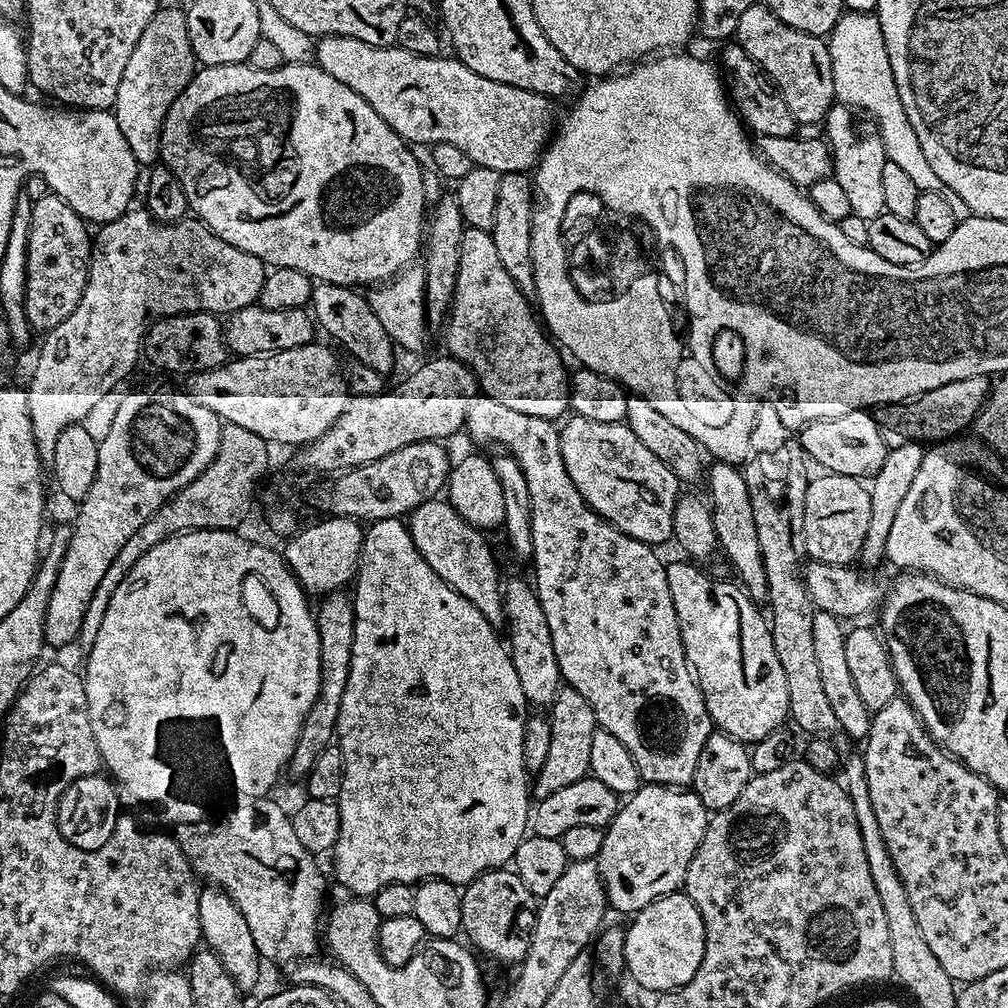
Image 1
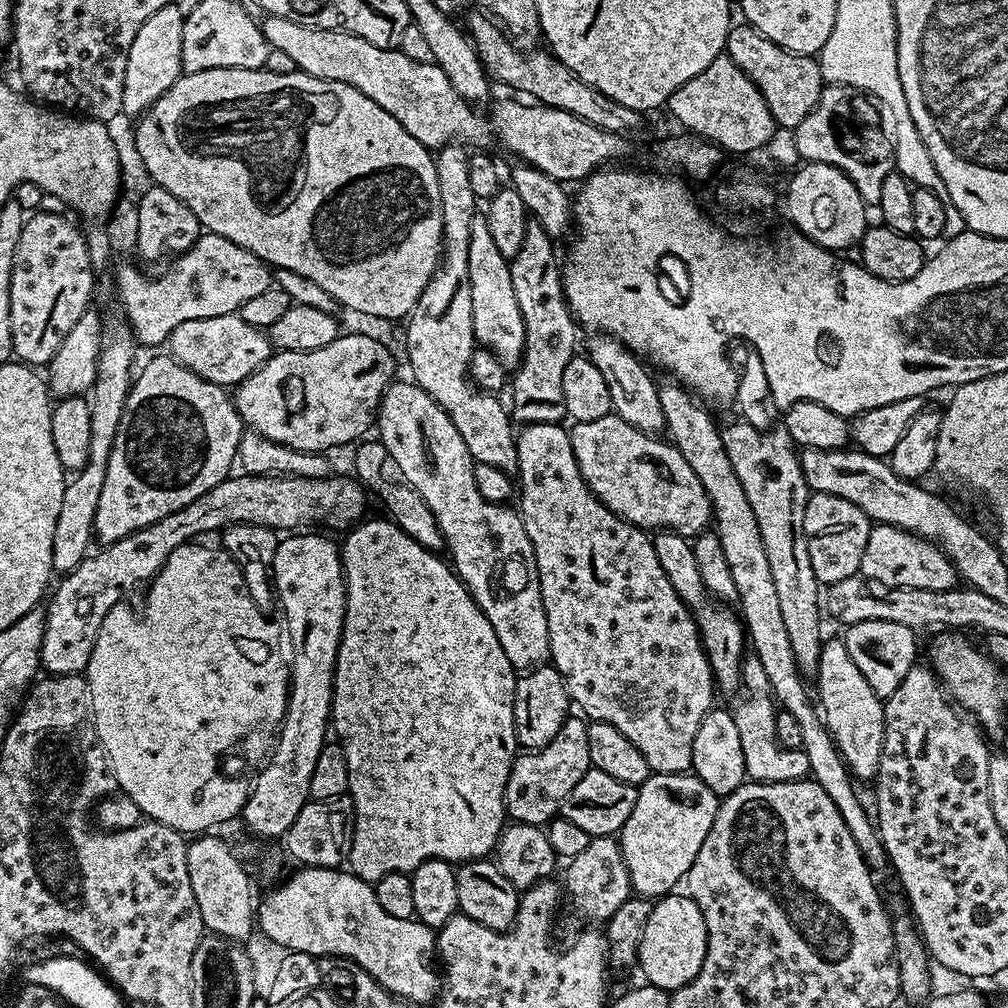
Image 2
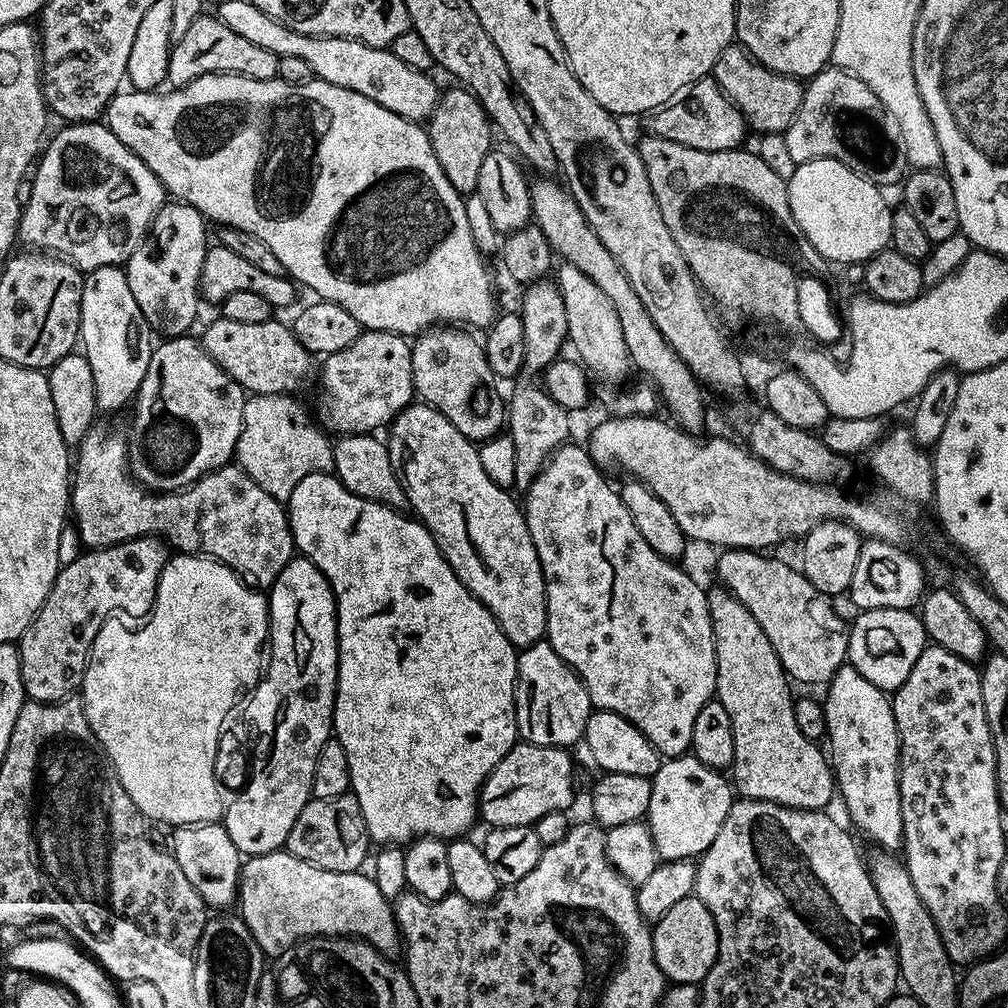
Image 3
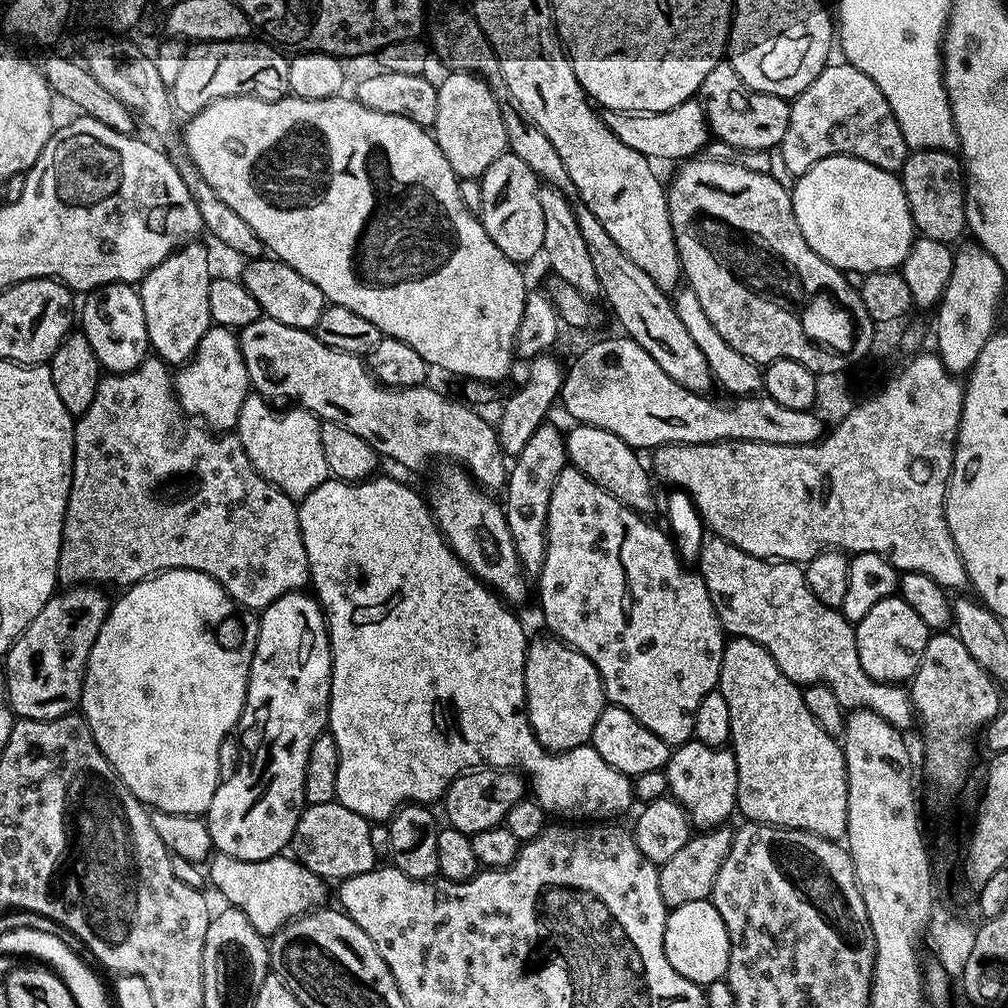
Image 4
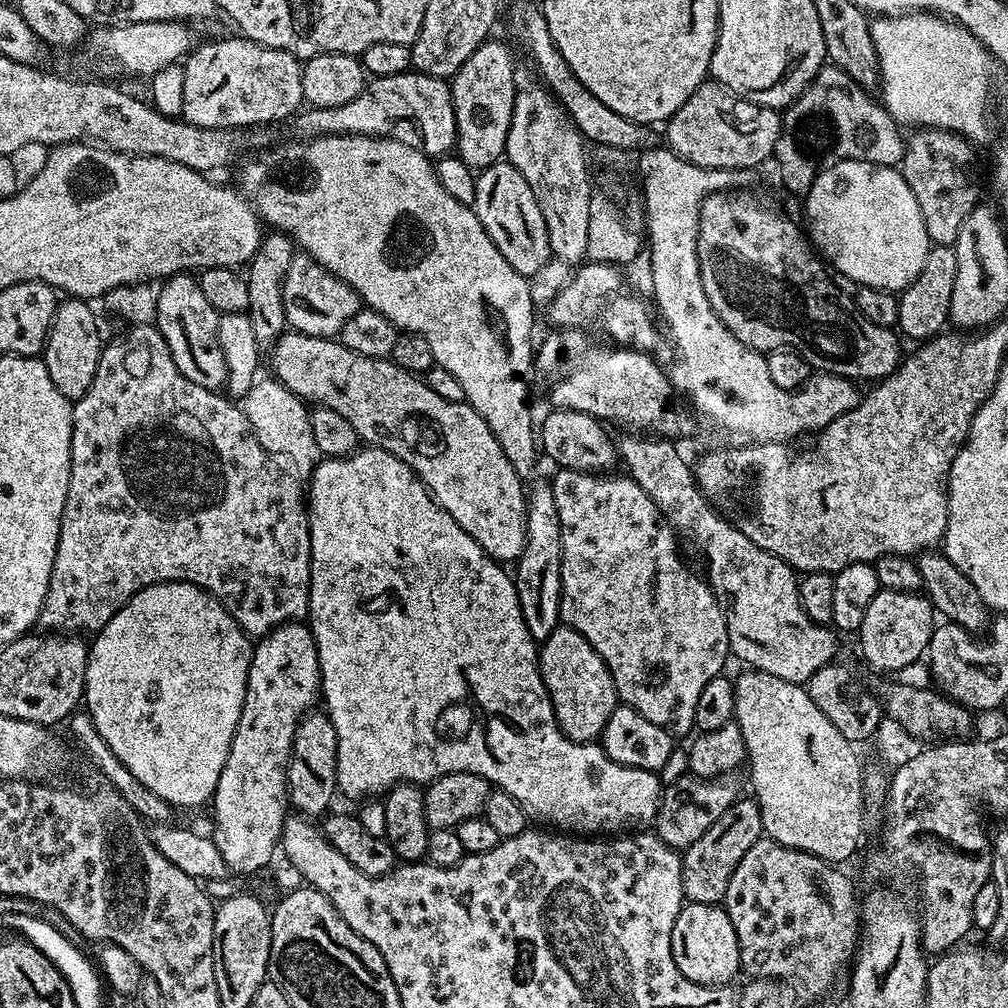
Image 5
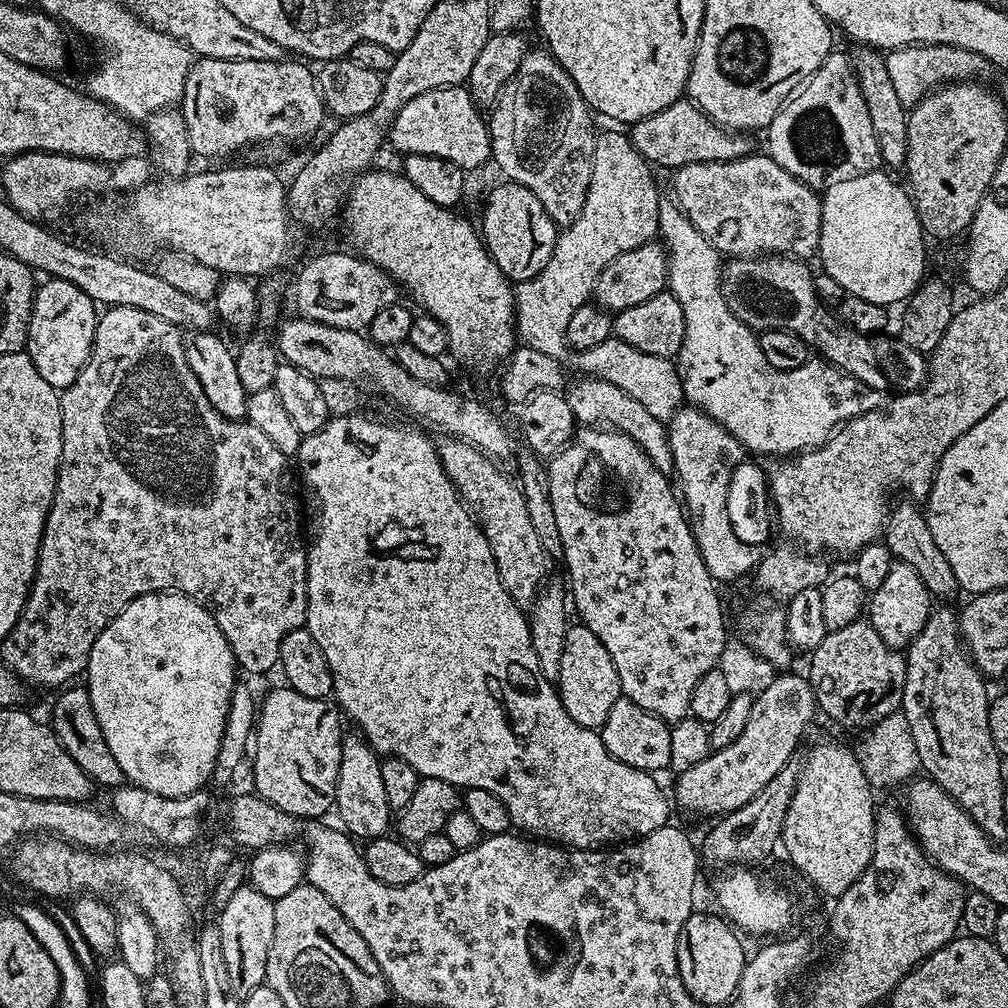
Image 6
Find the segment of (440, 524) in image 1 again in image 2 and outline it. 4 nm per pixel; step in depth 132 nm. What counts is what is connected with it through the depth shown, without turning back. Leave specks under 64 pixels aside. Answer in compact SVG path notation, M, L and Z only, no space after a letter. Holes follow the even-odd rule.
M368 438L355 445L356 457L352 460L352 468L355 479L364 486L371 495L376 495L382 503L388 507L387 515L393 524L402 529L410 538L417 540L423 548L440 550L444 548L444 536L440 532L438 522L426 506L426 502L418 495L409 484L405 484L403 479L397 475L396 463L390 458L386 446L379 438Z

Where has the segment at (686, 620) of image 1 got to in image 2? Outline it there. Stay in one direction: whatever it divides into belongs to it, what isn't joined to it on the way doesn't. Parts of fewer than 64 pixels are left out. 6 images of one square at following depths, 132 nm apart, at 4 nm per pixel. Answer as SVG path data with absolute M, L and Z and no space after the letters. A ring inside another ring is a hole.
M664 530L653 539L652 545L658 554L658 563L666 573L666 578L670 578L670 586L674 586L678 598L682 598L682 602L696 619L696 627L700 629L700 639L704 642L704 652L708 656L708 664L712 667L719 691L721 688L724 692L735 693L742 684L740 669L744 667L746 659L746 633L741 617L733 609L732 613L727 603L710 595L702 582L702 574L698 574L698 562L694 562L691 543L685 537L679 536L677 532Z

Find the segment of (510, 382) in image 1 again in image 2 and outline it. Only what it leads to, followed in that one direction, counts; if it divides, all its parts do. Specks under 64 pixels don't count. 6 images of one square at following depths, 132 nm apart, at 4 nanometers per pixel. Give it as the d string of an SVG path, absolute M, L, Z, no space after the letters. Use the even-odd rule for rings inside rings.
M476 215L474 226L470 226L470 290L474 302L474 334L479 347L488 348L502 362L506 370L515 369L524 355L524 327L522 326L522 310L518 310L518 298L514 298L514 287L511 282L509 261L498 250L494 237L490 235L490 226L483 215Z

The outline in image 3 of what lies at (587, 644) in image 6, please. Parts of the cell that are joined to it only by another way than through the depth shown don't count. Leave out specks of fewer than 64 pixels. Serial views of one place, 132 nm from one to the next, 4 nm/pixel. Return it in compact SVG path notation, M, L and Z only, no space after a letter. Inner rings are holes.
M547 639L519 649L516 658L516 731L521 741L538 746L571 749L572 744L579 745L583 741L586 722L593 710L590 694L580 681L579 674L552 649Z

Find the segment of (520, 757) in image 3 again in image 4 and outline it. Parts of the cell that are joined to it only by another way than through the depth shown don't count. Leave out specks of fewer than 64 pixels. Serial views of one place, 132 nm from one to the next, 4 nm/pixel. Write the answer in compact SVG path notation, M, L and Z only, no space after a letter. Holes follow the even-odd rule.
M481 766L475 770L469 770L456 777L442 797L444 804L444 816L447 827L462 831L469 837L474 837L479 832L485 832L491 828L499 828L510 814L510 806L525 799L524 780L516 772L511 772L508 766Z

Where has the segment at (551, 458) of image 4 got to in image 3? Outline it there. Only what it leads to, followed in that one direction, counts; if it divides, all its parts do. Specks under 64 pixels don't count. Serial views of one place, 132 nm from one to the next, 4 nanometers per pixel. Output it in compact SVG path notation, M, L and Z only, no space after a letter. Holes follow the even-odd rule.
M524 384L509 399L506 404L506 430L514 442L514 451L516 452L516 479L515 487L520 490L527 490L534 482L534 478L542 471L544 464L555 454L558 448L569 443L570 436L568 431L571 430L572 424L568 421L570 412L559 405L558 402L545 391L543 387L535 388L532 384Z

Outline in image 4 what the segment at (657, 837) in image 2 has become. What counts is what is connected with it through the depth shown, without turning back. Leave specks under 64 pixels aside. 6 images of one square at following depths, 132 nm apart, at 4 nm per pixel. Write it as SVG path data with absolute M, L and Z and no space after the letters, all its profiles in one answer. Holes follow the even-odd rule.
M695 738L685 744L672 748L672 756L668 760L668 790L671 799L676 800L682 807L688 809L688 818L700 830L716 829L725 823L731 812L737 811L736 795L738 794L738 766L734 754L727 747L715 748L706 746Z

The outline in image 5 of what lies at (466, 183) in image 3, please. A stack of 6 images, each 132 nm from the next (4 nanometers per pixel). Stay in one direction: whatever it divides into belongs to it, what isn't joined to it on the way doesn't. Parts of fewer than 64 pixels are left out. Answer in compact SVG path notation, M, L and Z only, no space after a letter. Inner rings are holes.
M496 38L489 39L474 50L470 58L451 77L452 105L456 119L455 151L473 170L483 170L505 155L507 132L511 126L518 87L512 56Z

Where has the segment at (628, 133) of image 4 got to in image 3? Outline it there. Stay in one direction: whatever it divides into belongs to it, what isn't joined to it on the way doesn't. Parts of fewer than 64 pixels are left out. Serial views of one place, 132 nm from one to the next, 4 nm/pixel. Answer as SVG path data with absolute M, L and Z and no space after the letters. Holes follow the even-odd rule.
M711 75L704 76L690 86L682 86L665 104L647 117L647 131L654 136L661 136L670 142L690 146L694 150L717 152L739 148L745 142L746 125L744 115L736 109L734 102L713 80Z

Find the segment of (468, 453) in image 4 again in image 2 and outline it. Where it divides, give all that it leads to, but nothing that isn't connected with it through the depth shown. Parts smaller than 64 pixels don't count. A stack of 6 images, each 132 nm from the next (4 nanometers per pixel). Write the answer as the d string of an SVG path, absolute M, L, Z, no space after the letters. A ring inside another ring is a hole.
M222 314L218 318L194 318L190 322L182 322L182 326L174 326L166 341L166 348L179 364L206 382L221 386L240 384L274 354L265 329L256 328L239 314Z

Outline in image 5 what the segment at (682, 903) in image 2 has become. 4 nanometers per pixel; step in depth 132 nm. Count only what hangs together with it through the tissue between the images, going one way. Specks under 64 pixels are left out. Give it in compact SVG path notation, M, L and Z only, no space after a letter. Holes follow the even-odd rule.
M685 903L674 922L672 953L678 970L684 968L682 974L688 972L685 977L695 984L699 980L720 980L724 986L728 986L733 983L736 972L741 971L734 926L723 907L715 904Z

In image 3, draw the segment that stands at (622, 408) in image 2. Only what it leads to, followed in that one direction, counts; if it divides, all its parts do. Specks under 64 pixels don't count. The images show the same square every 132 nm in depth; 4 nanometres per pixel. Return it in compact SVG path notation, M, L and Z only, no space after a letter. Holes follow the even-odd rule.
M561 263L556 270L556 285L562 294L562 302L566 302L566 326L568 327L567 343L573 348L575 359L584 366L593 377L605 380L608 384L620 384L633 371L632 359L626 346L626 338L622 338L622 322L618 322L618 310L614 310L614 302L602 294L602 290L578 270L573 264Z

